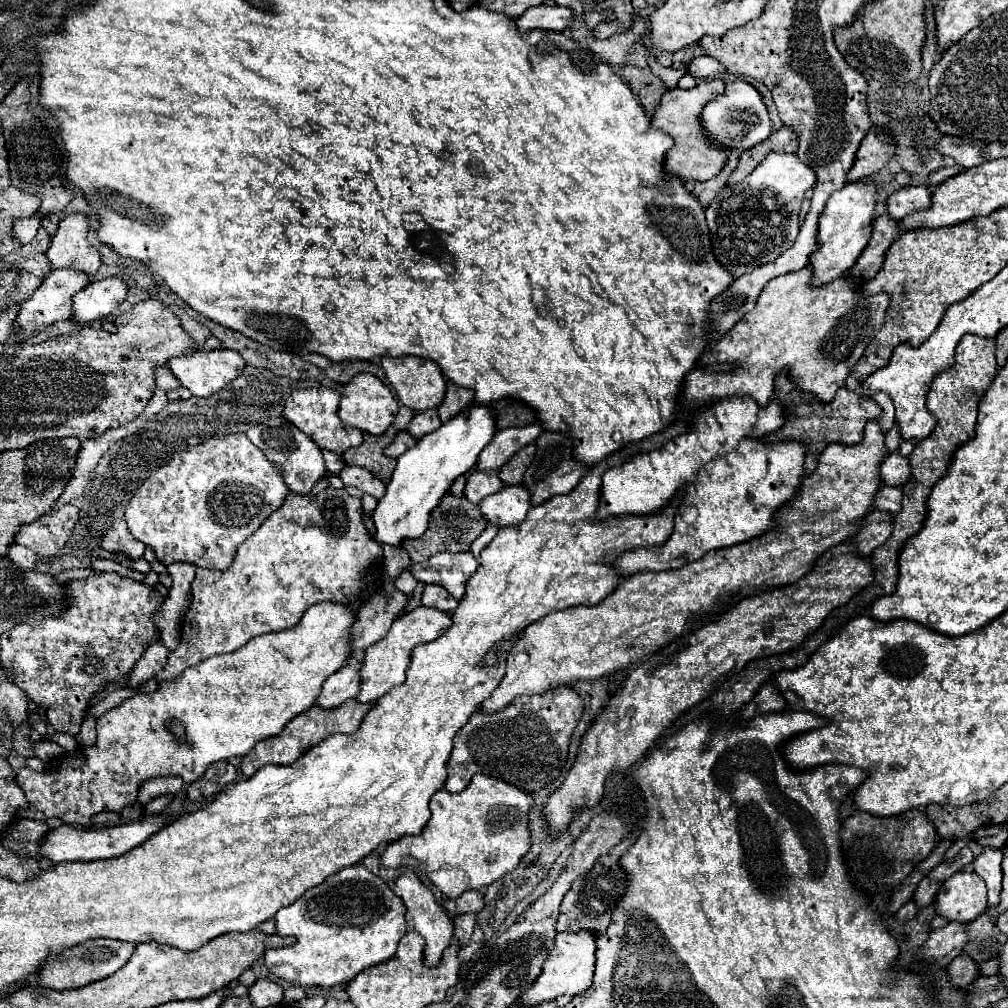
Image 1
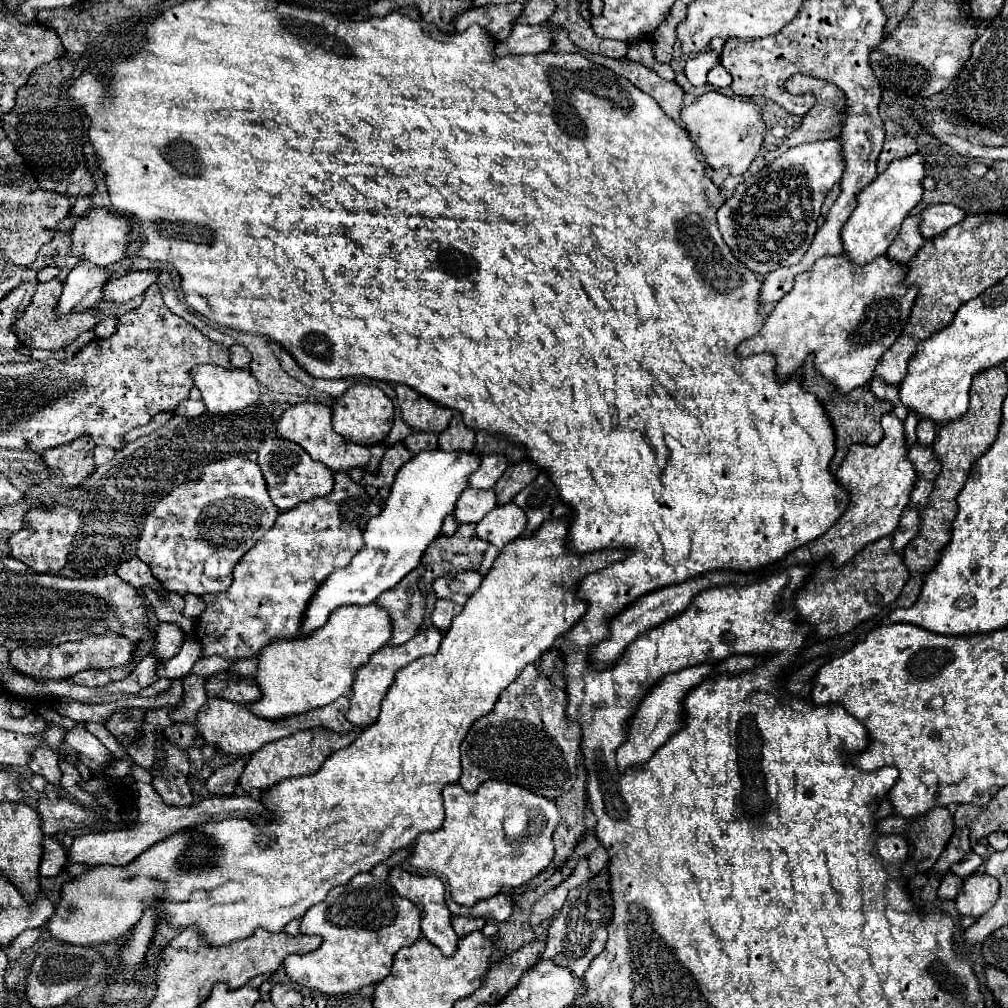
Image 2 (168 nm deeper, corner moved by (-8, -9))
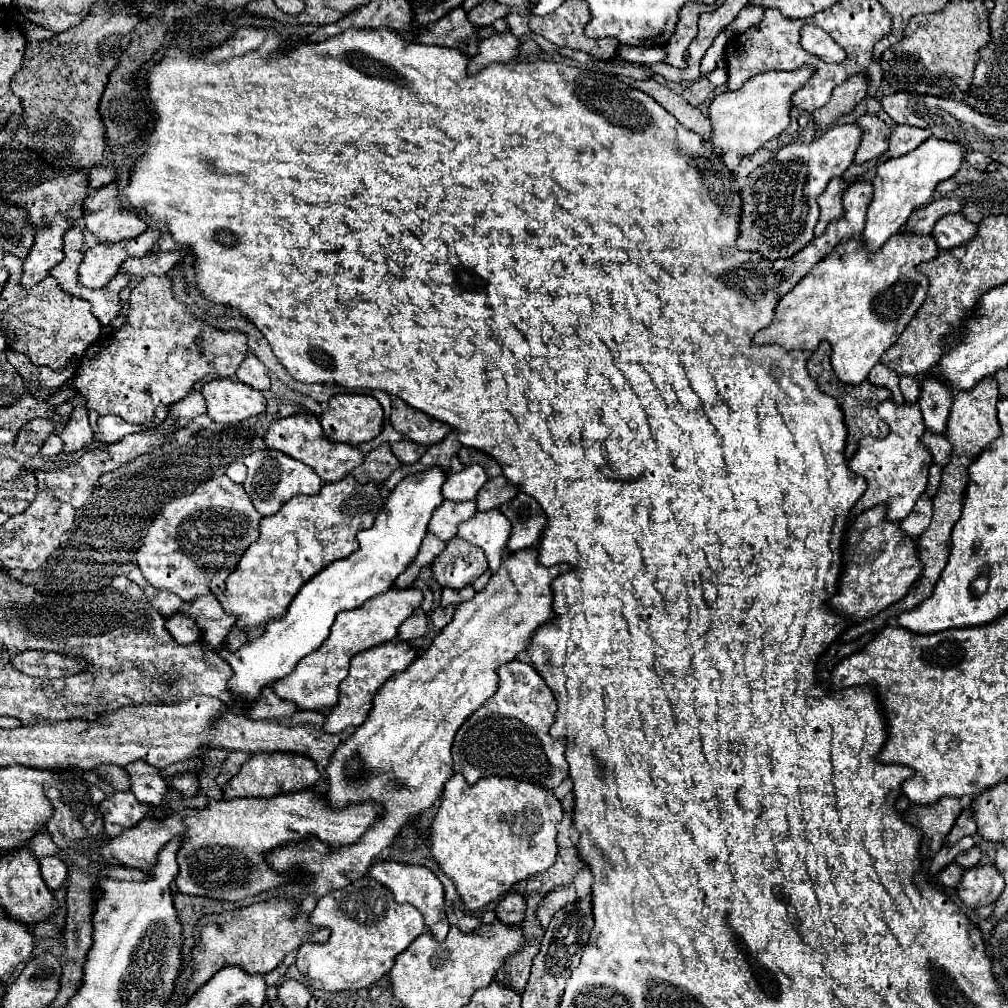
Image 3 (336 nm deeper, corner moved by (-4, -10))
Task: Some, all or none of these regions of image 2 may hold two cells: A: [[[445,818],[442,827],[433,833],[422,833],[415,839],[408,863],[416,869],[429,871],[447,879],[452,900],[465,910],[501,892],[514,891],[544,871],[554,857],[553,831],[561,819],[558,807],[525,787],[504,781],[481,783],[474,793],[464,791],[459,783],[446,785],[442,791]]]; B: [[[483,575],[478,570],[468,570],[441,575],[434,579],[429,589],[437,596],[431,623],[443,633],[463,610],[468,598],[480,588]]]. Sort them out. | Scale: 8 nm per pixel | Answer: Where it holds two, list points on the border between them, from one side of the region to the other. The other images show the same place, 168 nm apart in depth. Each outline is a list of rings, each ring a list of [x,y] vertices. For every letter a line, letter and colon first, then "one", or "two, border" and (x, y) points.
A: one
B: two, border (437, 599), (451, 599), (462, 606)

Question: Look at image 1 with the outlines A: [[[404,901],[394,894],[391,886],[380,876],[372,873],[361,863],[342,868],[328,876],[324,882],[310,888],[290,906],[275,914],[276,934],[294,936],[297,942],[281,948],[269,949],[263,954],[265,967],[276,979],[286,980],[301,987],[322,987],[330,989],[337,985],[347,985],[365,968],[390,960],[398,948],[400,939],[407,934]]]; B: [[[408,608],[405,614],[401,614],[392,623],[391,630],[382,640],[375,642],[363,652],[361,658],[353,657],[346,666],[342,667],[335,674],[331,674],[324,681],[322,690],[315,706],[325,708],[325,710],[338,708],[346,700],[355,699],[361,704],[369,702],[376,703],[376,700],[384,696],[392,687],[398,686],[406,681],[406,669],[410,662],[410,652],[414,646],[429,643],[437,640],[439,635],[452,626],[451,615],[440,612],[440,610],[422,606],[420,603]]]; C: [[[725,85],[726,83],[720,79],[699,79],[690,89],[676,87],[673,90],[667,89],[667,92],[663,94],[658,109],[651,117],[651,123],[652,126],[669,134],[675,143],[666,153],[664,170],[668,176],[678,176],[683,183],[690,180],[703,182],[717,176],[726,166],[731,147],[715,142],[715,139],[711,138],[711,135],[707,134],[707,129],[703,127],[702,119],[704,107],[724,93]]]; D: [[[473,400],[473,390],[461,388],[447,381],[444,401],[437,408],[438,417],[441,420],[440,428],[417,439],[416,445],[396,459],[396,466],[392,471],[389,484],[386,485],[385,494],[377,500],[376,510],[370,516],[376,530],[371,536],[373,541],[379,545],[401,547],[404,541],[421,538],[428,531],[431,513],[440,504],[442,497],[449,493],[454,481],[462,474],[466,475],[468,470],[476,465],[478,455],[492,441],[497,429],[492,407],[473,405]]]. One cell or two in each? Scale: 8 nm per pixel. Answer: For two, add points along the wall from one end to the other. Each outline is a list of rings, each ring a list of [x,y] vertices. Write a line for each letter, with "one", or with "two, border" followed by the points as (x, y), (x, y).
A: one
B: two, border (360, 658), (358, 672), (359, 689), (354, 696), (355, 698)
C: one
D: two, border (472, 405), (462, 413), (458, 413), (441, 424)

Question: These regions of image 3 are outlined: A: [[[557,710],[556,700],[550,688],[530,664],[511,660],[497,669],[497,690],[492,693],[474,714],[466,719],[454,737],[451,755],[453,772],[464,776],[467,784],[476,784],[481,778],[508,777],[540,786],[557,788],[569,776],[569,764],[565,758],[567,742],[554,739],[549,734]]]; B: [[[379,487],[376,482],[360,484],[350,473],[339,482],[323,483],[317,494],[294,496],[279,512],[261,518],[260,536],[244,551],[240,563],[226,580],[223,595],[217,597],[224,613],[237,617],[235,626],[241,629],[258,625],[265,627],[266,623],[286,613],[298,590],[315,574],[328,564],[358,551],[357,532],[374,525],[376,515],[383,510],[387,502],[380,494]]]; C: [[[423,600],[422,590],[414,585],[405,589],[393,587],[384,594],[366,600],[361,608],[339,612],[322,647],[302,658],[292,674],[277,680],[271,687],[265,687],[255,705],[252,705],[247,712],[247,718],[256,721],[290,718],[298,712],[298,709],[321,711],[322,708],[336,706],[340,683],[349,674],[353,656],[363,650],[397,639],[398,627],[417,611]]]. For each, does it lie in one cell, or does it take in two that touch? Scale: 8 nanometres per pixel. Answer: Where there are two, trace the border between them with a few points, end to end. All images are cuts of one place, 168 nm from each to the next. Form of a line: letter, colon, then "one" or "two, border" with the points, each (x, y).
A: one
B: one
C: two, border (271, 686), (271, 689), (277, 695), (284, 700), (291, 701), (299, 708)

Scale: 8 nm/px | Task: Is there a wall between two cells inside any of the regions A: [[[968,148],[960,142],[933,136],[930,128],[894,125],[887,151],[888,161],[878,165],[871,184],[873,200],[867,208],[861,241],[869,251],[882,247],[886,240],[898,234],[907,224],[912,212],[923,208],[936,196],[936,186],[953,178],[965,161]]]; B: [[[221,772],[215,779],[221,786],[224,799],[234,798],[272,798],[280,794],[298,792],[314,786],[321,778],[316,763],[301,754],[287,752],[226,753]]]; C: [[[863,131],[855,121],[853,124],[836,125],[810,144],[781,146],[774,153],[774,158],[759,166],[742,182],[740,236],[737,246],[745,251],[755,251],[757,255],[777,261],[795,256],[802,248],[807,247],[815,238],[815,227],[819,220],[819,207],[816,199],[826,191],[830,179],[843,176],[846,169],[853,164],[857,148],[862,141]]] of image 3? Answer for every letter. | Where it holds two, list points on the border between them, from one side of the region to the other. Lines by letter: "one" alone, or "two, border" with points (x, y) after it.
A: two, border (932, 135), (907, 153), (889, 158)
B: two, border (251, 755), (239, 770), (221, 787)
C: one

